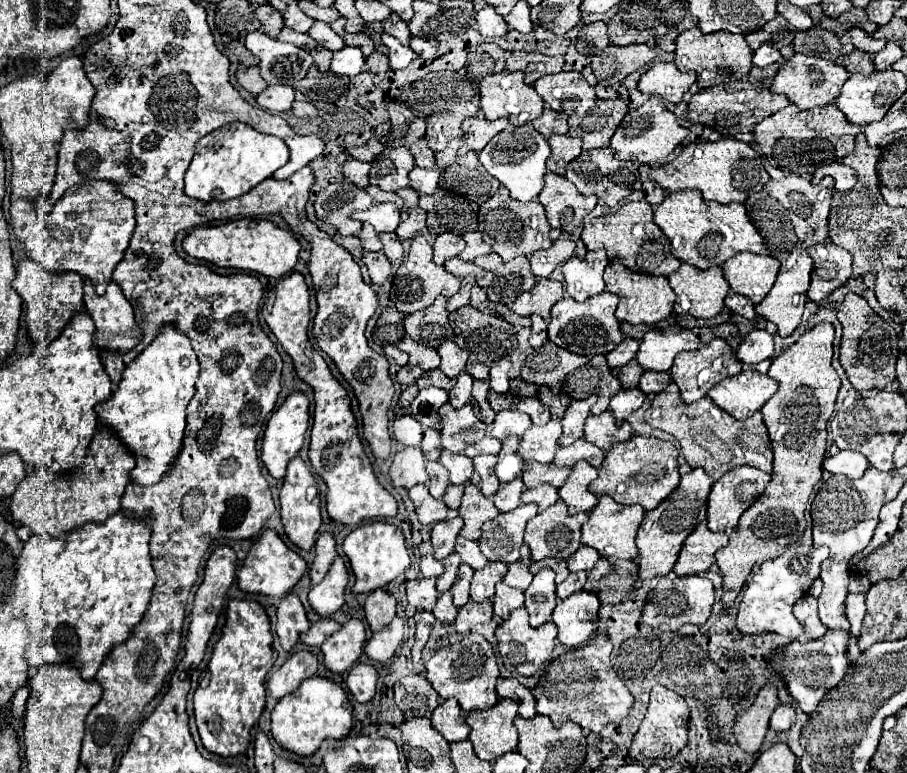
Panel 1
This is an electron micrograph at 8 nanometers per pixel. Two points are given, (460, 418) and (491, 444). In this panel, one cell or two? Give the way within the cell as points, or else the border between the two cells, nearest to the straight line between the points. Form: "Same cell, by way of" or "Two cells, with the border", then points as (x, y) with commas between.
Two cells, with the border (464, 452), (466, 450), (466, 447), (469, 447), (470, 445), (473, 445), (474, 443), (481, 441), (485, 437), (485, 434), (488, 432)

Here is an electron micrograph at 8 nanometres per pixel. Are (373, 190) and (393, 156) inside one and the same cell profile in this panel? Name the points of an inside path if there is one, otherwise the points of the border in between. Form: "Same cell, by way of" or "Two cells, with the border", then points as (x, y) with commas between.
Two cells, with the border (372, 183), (378, 185), (378, 187), (380, 187), (380, 189), (383, 189), (384, 191), (397, 192)

